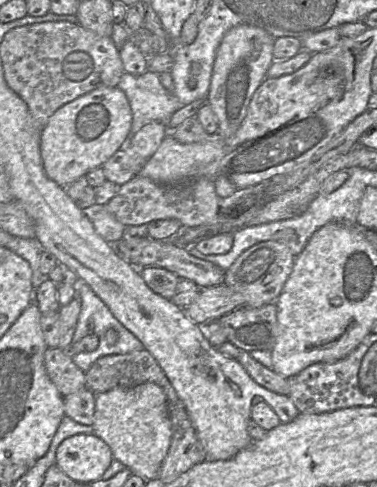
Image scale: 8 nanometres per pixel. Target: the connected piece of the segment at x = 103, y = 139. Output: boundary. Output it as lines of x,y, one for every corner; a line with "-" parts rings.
101,87
63,105
41,131
40,154
46,176
65,188
76,179
101,167
128,137
132,110
119,88

